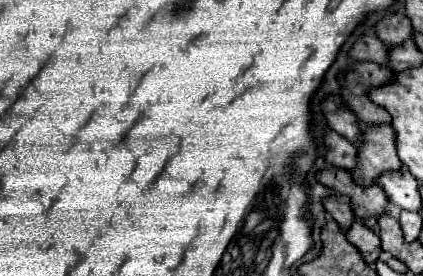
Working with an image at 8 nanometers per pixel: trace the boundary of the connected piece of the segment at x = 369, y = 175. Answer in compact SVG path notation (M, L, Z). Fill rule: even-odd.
M390 124L368 126L362 130L360 148L356 156L356 168L352 172L352 180L360 186L374 184L378 174L388 170L398 170L402 162L396 156L394 130Z

